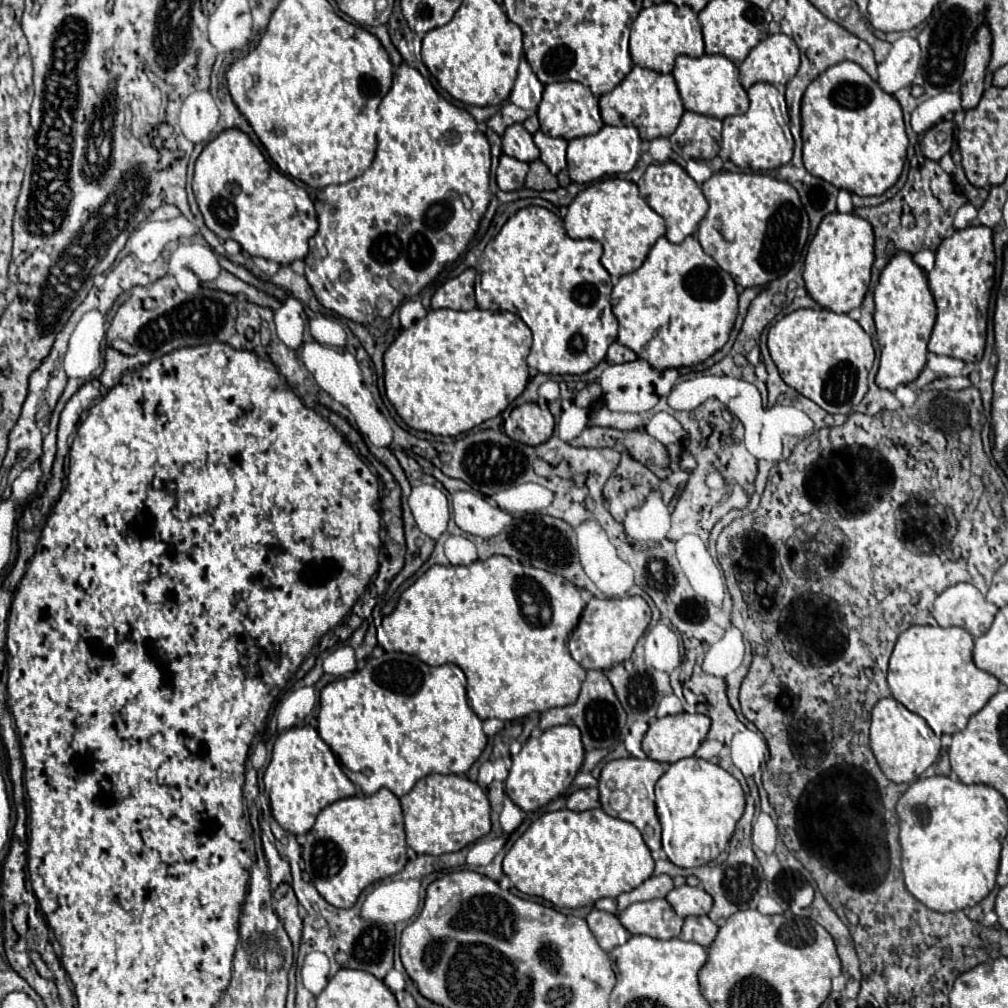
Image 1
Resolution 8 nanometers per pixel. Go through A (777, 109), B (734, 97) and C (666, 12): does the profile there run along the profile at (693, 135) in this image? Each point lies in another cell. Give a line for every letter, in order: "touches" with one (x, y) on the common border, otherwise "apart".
A: touches (720, 133)
B: touches (704, 115)
C: apart

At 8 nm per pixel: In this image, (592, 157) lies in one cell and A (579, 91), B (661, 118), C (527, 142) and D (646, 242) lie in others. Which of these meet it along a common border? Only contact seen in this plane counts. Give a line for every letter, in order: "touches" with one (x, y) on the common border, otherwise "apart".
A: touches (586, 135)
B: touches (627, 125)
C: apart
D: touches (604, 178)

